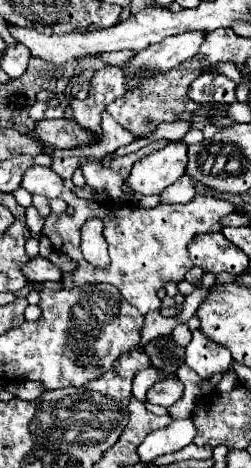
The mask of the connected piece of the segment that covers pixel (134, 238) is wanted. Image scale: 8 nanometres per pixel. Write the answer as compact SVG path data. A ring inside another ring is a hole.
M31 166L23 174L21 186L31 194L43 194L47 198L63 198L73 214L51 214L43 226L43 234L51 240L53 250L69 256L77 262L77 268L61 278L61 286L65 290L79 288L85 284L107 282L121 290L125 300L133 304L139 312L147 314L151 310L159 310L161 300L157 298L157 290L161 290L167 282L181 282L185 272L193 268L189 260L187 246L199 234L221 232L221 218L231 214L235 206L227 200L215 196L197 194L187 204L159 204L155 208L139 208L133 202L89 202L77 198L71 190L65 188L63 178L45 166ZM89 218L99 218L105 224L103 236L109 244L111 264L103 270L93 268L81 254L81 226Z

